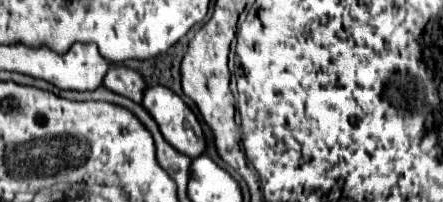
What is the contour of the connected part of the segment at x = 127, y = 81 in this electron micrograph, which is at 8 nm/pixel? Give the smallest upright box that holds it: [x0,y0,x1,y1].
[103,66,145,104]

